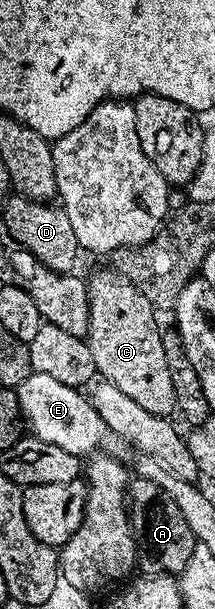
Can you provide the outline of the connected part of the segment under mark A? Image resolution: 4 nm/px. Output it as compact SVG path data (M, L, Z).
M139 476L133 477L129 481L126 501L130 507L132 532L136 536L136 553L139 565L141 567L148 566L146 568L148 574L170 574L173 576L183 574L186 564L198 543L194 532L190 532L190 524L186 524L186 520L182 520L182 512L178 512L178 504L174 504L171 496L161 486L154 484L154 480Z

